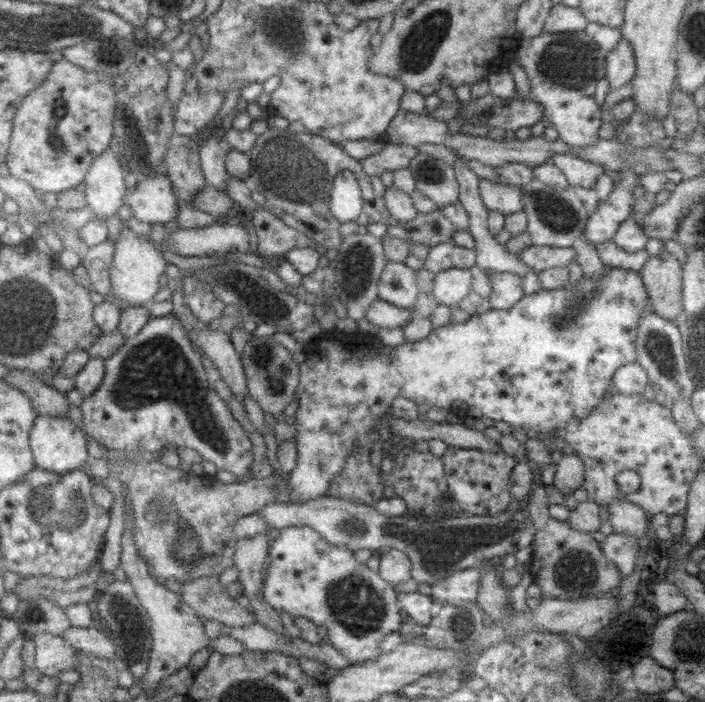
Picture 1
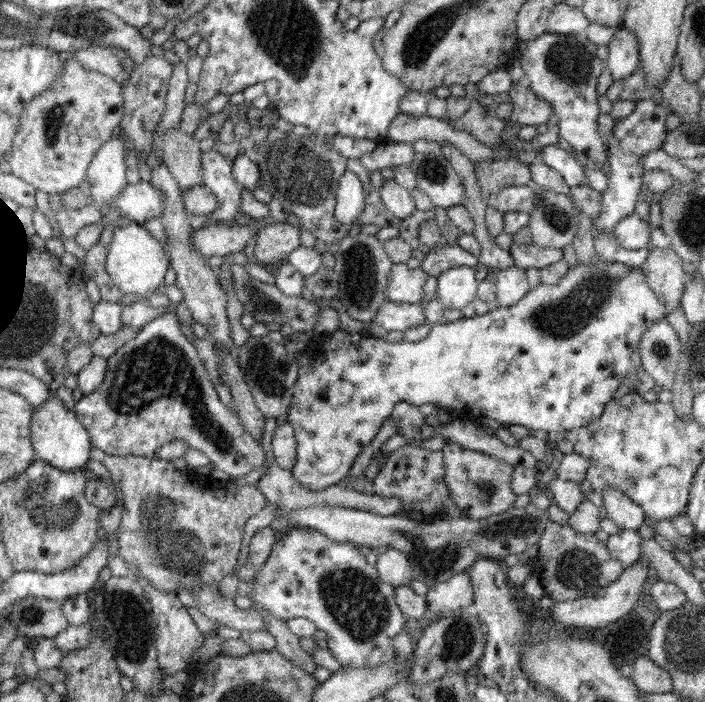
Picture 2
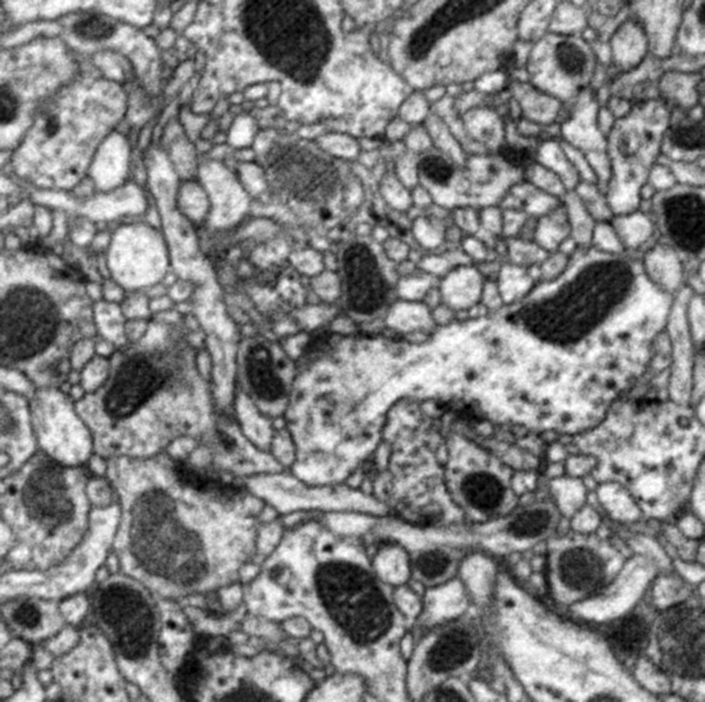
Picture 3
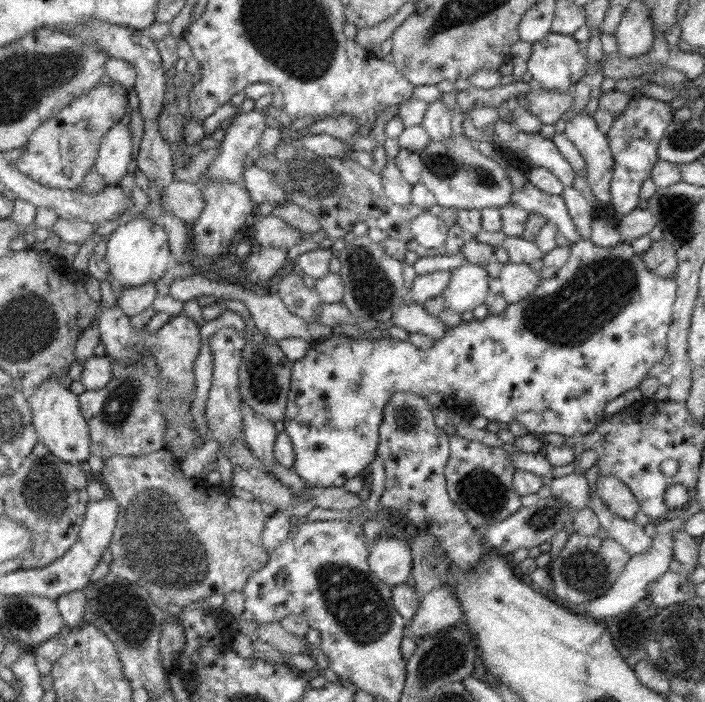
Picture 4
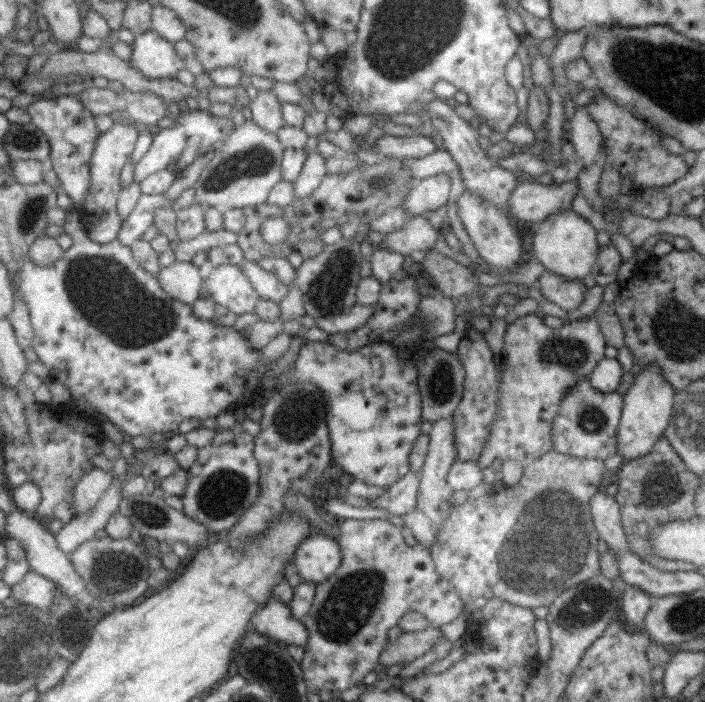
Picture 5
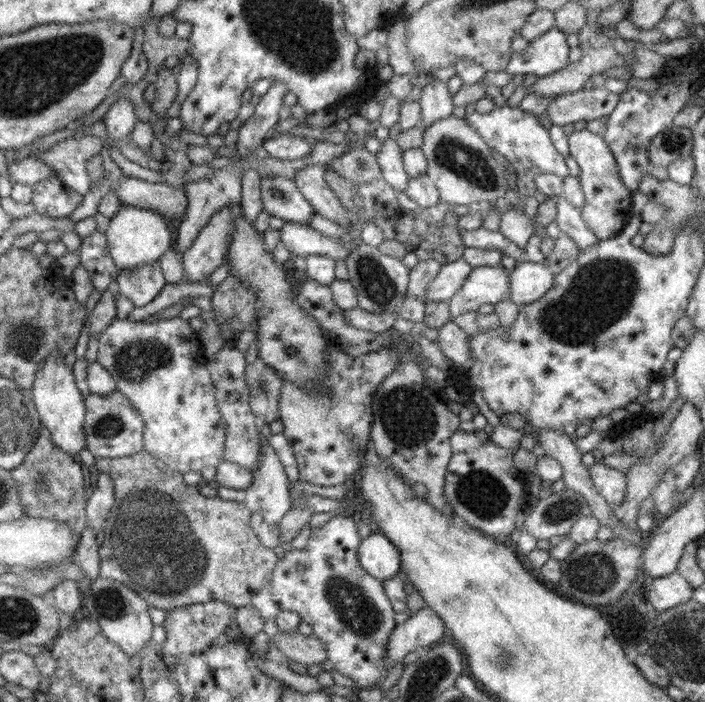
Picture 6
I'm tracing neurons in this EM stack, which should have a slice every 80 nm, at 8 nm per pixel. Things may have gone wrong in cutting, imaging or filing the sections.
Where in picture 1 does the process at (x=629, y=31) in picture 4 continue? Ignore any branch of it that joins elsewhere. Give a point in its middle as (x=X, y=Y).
(x=620, y=62)

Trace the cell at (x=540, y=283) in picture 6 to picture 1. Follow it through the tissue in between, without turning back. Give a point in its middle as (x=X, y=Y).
(x=507, y=288)

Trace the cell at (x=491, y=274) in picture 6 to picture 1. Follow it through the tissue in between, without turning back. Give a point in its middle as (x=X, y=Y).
(x=450, y=288)

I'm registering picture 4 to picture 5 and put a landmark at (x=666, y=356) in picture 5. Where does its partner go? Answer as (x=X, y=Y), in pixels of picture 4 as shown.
(x=38, y=356)

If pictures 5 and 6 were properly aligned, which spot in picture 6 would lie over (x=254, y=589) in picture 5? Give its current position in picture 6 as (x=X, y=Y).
(x=450, y=589)

